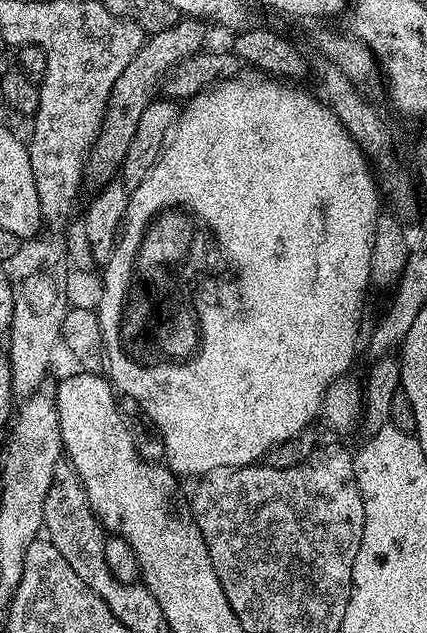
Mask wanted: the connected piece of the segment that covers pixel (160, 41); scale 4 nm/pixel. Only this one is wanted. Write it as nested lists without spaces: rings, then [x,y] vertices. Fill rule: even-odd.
[[[190,17],[180,18],[169,29],[165,29],[156,35],[147,35],[143,40],[141,49],[133,57],[133,61],[129,61],[129,65],[125,65],[121,77],[117,77],[117,81],[113,84],[113,93],[109,93],[109,101],[107,108],[103,114],[103,120],[99,126],[97,137],[91,146],[91,152],[87,154],[87,159],[83,163],[83,182],[90,185],[92,183],[95,189],[102,189],[112,182],[111,177],[120,172],[121,164],[125,153],[129,153],[129,145],[133,141],[133,133],[137,133],[137,121],[141,121],[141,113],[145,113],[145,109],[149,109],[152,99],[160,94],[161,84],[167,77],[167,72],[173,70],[178,63],[191,56],[200,54],[204,50],[203,38],[206,37],[207,31],[202,22]]]

